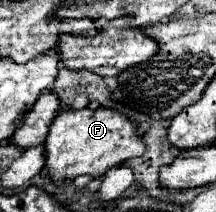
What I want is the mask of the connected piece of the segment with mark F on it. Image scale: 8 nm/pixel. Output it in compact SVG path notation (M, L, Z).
M87 106L81 110L71 108L57 114L45 140L45 152L47 152L45 166L53 180L77 178L81 174L91 174L97 178L103 176L109 168L141 156L141 152L145 152L145 144L141 144L137 124L131 122L125 114L111 108L91 110Z

